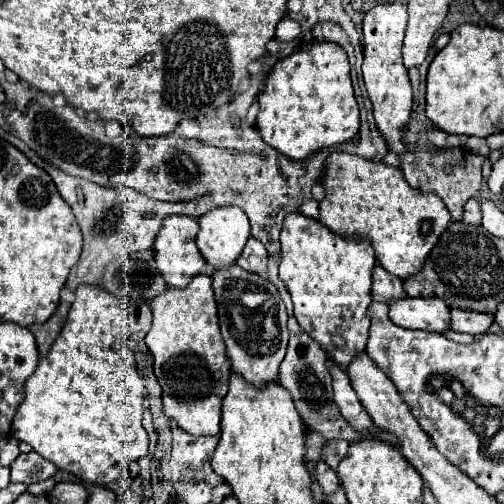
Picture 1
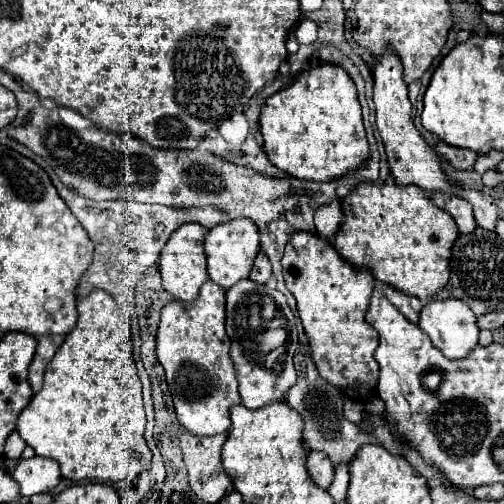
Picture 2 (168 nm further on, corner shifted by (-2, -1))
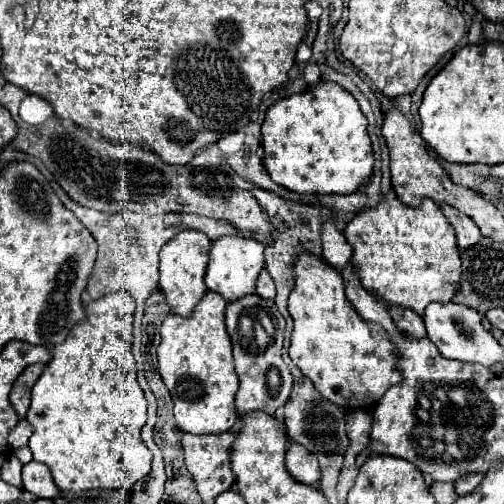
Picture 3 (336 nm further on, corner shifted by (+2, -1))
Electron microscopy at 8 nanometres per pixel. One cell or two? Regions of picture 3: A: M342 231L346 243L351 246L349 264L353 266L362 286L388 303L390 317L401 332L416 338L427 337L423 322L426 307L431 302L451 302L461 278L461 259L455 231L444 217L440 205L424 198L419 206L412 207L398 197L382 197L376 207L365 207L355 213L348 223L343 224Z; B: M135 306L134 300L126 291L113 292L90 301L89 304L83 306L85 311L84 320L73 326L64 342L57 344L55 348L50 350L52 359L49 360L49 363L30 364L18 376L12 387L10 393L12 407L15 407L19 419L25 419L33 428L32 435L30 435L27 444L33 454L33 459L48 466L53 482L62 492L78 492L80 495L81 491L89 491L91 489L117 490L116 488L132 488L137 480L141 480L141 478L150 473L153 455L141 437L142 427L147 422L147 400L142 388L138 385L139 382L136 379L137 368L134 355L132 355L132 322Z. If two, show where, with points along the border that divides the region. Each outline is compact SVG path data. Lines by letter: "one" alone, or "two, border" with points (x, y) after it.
A: two, border (389, 306), (401, 305), (422, 316)
B: two, border (47, 363), (32, 386), (30, 403), (24, 415), (25, 418)

